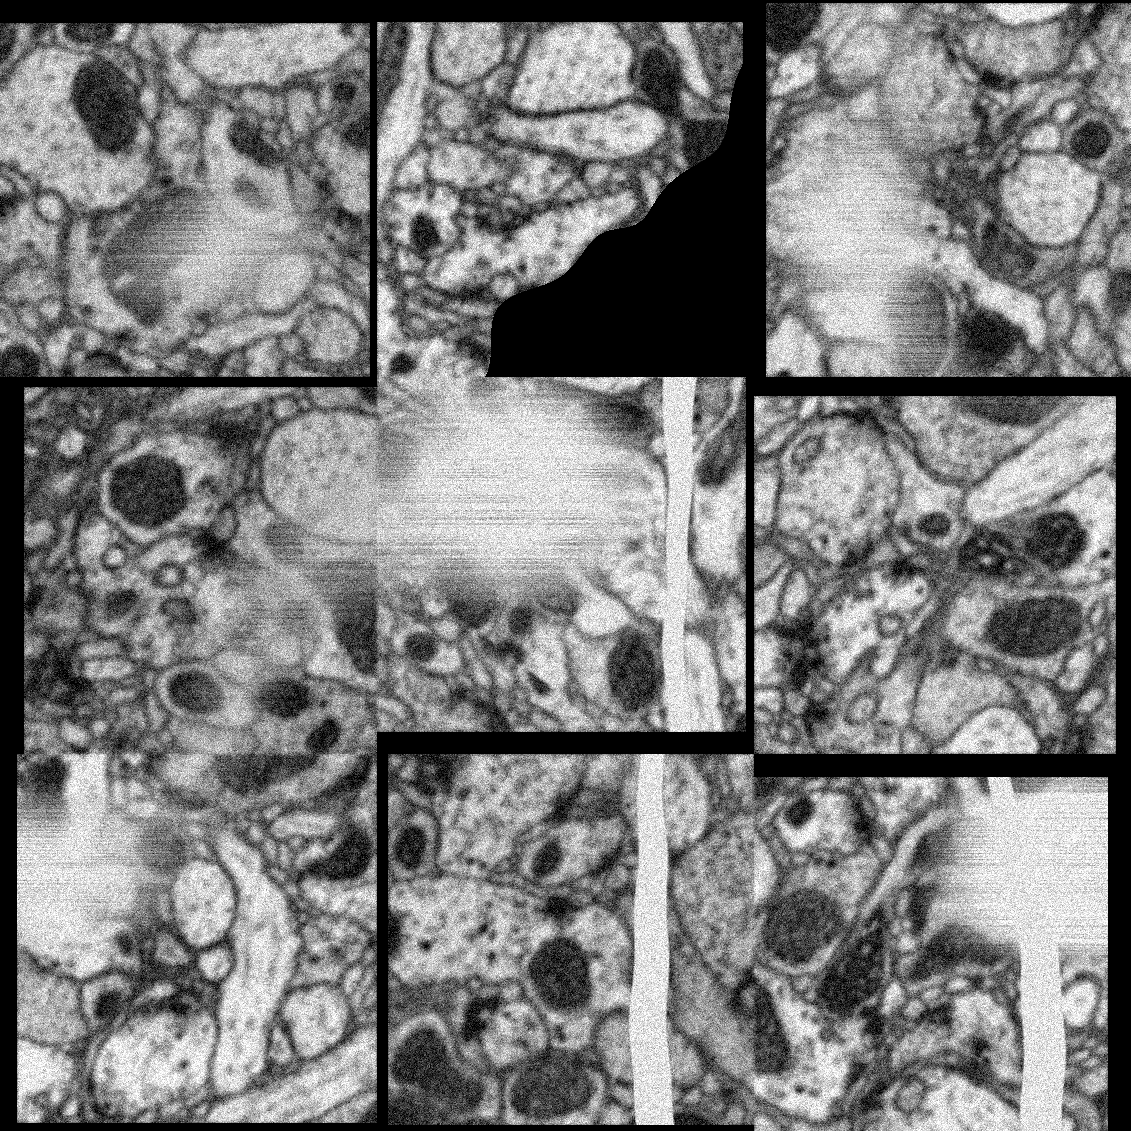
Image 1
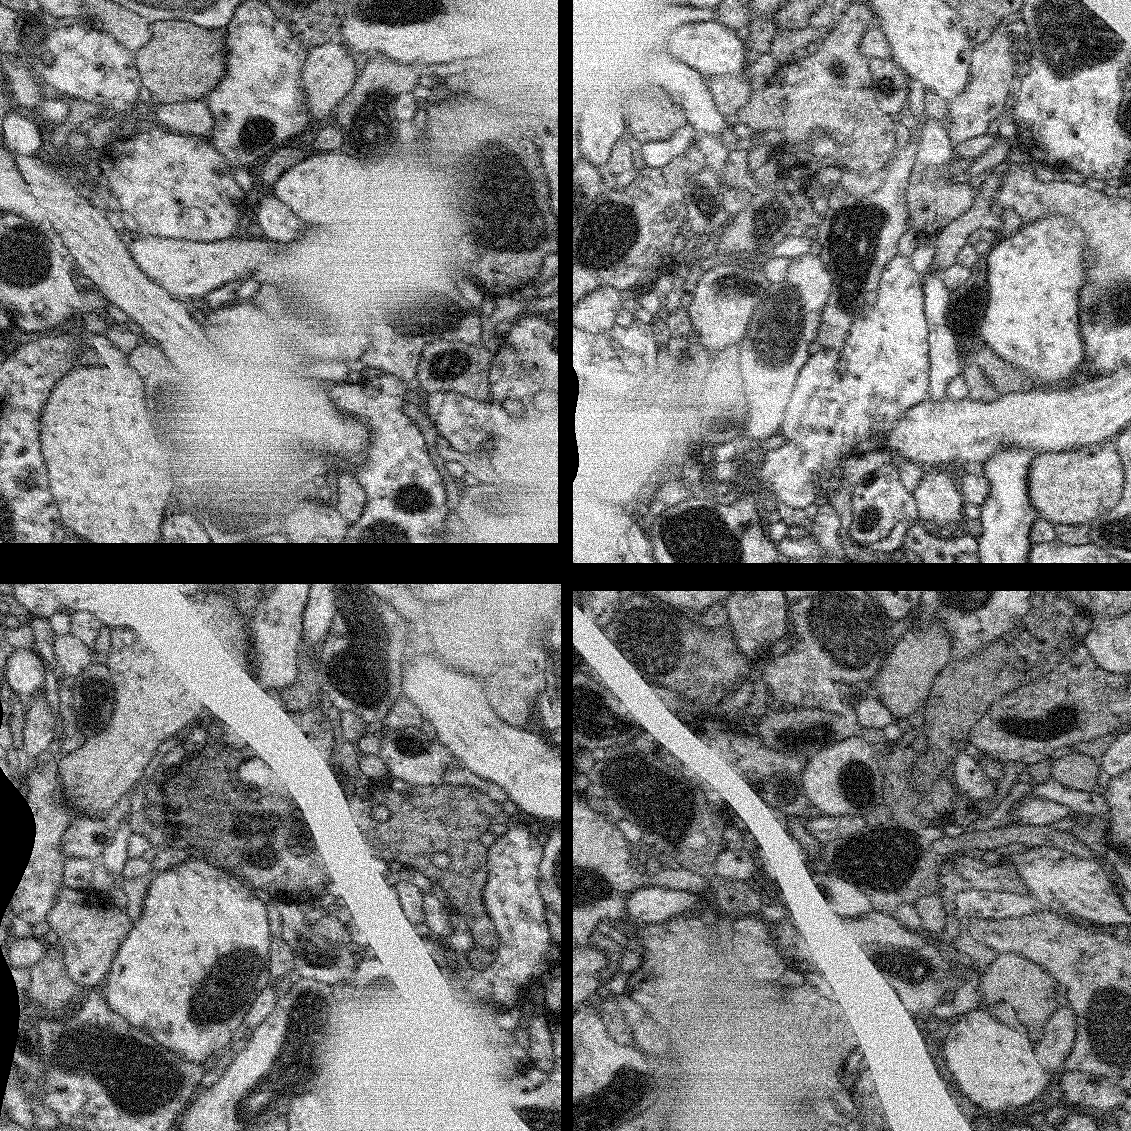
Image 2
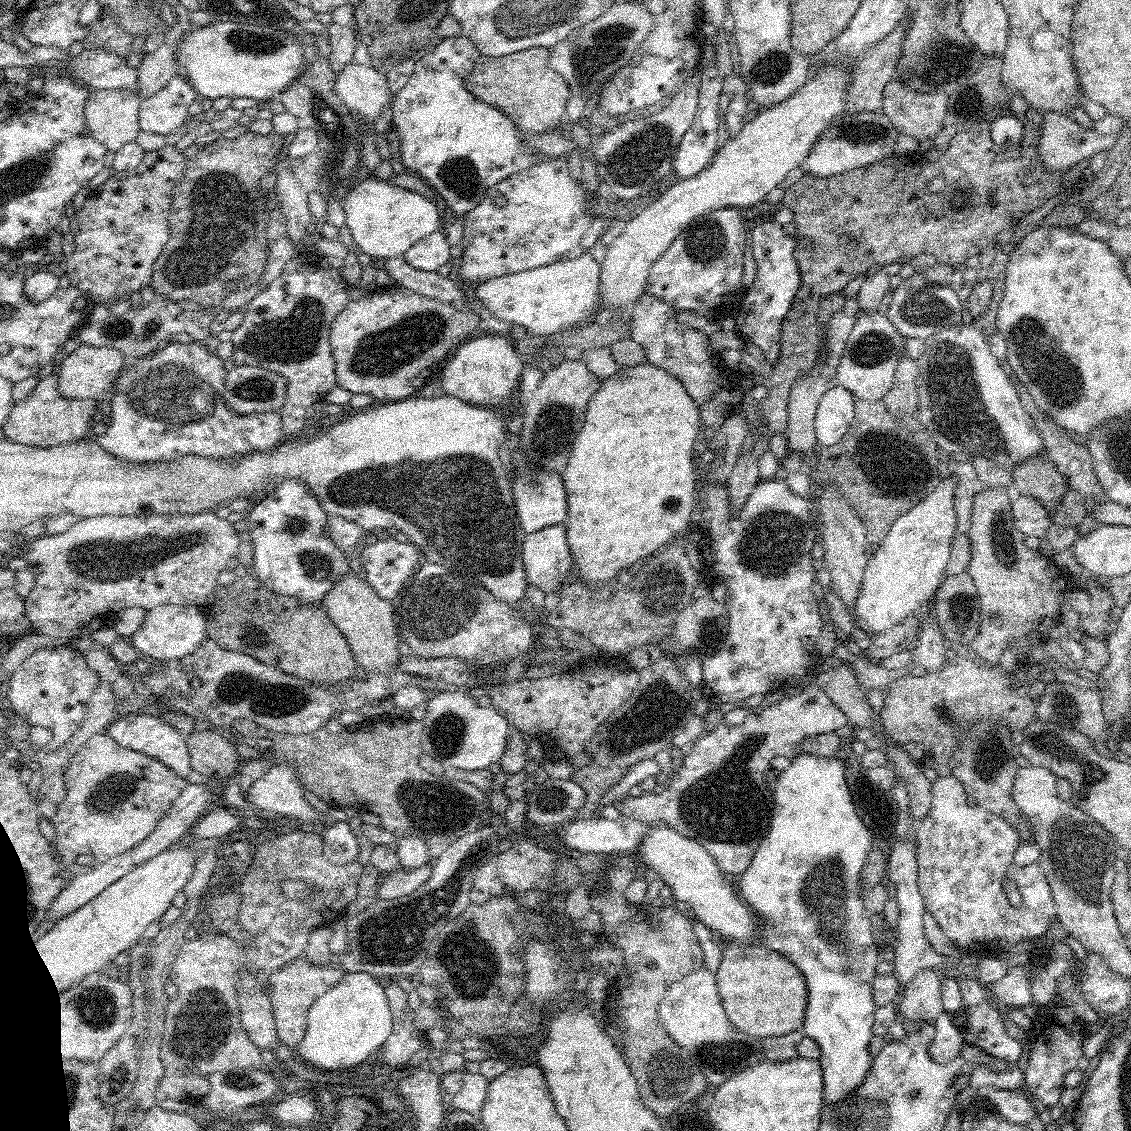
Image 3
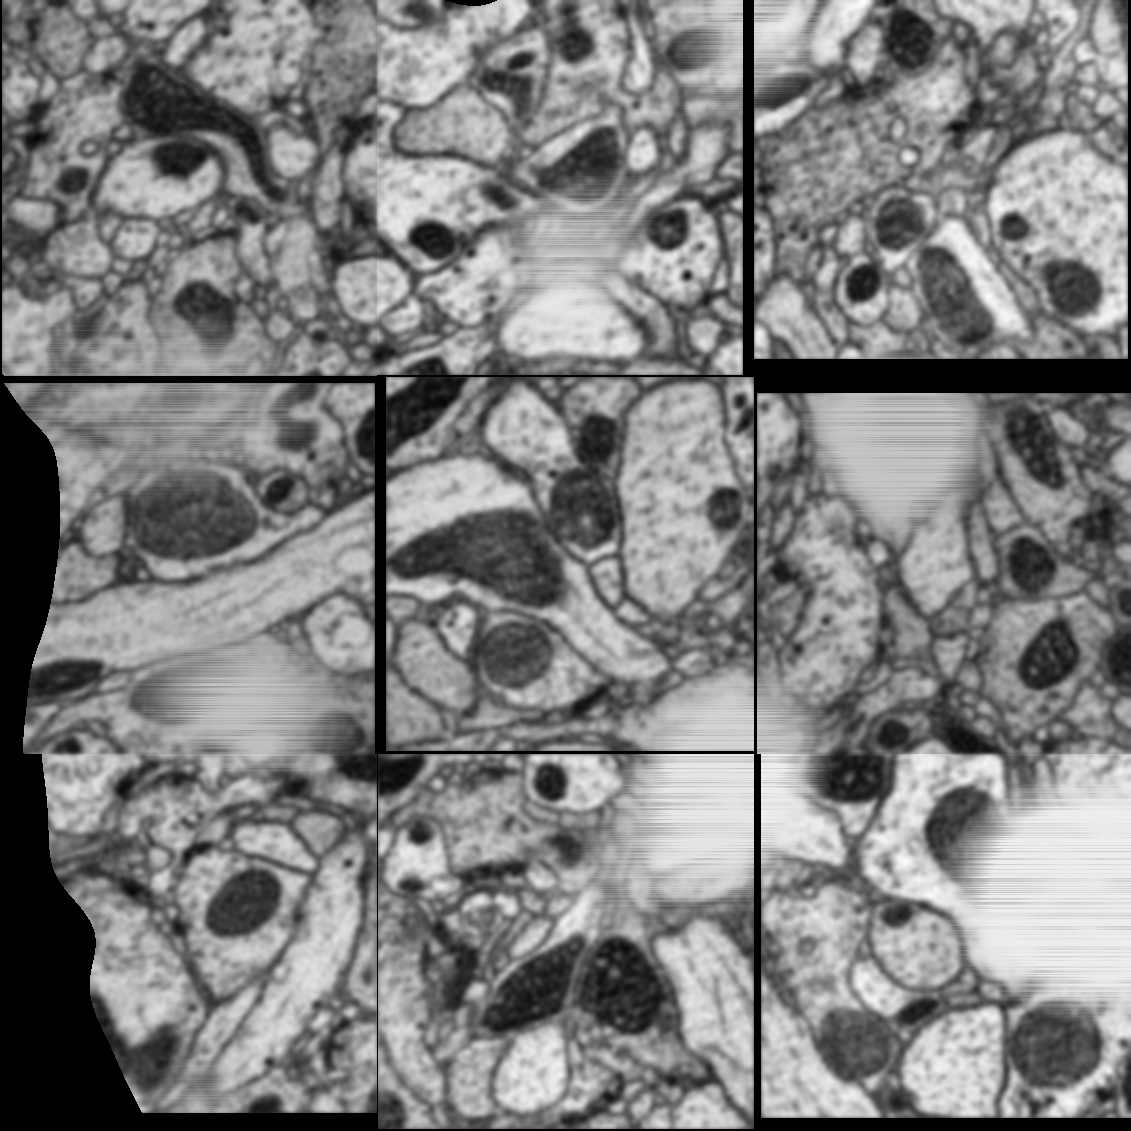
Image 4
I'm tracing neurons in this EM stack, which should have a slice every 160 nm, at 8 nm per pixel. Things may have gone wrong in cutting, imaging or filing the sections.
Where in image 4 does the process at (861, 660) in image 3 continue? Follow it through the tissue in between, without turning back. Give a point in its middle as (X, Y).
(948, 652)

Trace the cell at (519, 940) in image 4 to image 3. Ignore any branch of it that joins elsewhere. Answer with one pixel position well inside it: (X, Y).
(401, 881)

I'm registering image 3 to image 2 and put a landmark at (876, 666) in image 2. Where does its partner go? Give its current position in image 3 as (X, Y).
(414, 645)

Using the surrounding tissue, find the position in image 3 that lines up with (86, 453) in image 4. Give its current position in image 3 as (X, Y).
(75, 303)

